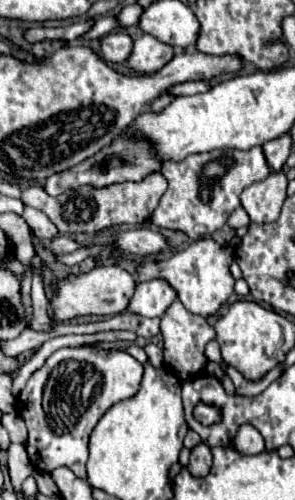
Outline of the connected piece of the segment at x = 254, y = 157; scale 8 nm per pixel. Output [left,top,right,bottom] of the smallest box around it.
[151,148,271,240]

